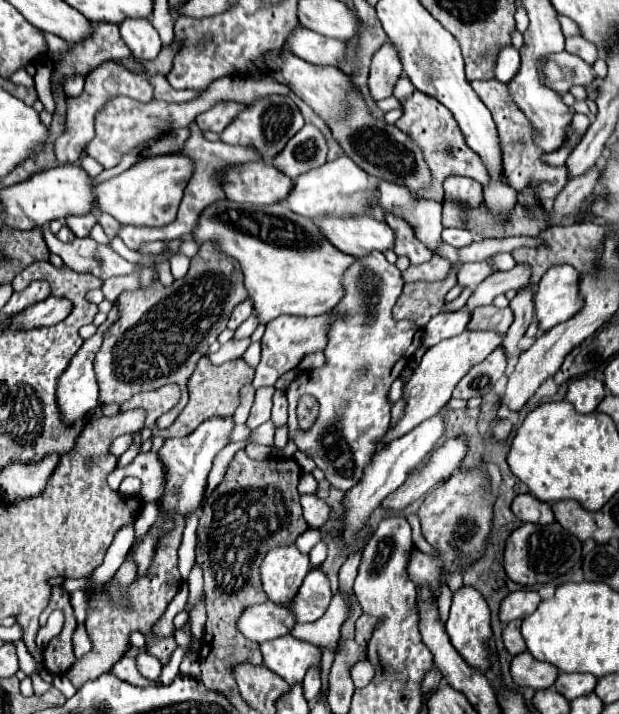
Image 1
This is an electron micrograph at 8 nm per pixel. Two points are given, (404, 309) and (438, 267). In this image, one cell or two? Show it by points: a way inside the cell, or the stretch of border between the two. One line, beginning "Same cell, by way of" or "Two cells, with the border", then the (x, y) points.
Two cells, with the border (406, 282), (420, 282), (420, 280), (424, 280), (424, 282), (433, 282), (444, 279), (448, 275), (448, 272), (451, 270), (453, 264)

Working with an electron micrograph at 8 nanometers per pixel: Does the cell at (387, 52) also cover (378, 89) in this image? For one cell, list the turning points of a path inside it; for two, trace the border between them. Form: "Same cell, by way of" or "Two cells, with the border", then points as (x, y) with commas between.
Same cell, by way of (381, 79)

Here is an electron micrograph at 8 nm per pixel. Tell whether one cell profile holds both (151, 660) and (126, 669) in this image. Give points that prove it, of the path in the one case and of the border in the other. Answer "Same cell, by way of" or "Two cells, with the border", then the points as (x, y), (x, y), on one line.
Two cells, with the border (136, 659), (136, 666), (139, 670), (139, 673), (141, 673), (143, 677), (146, 677), (146, 679), (150, 679), (151, 681), (157, 681)

